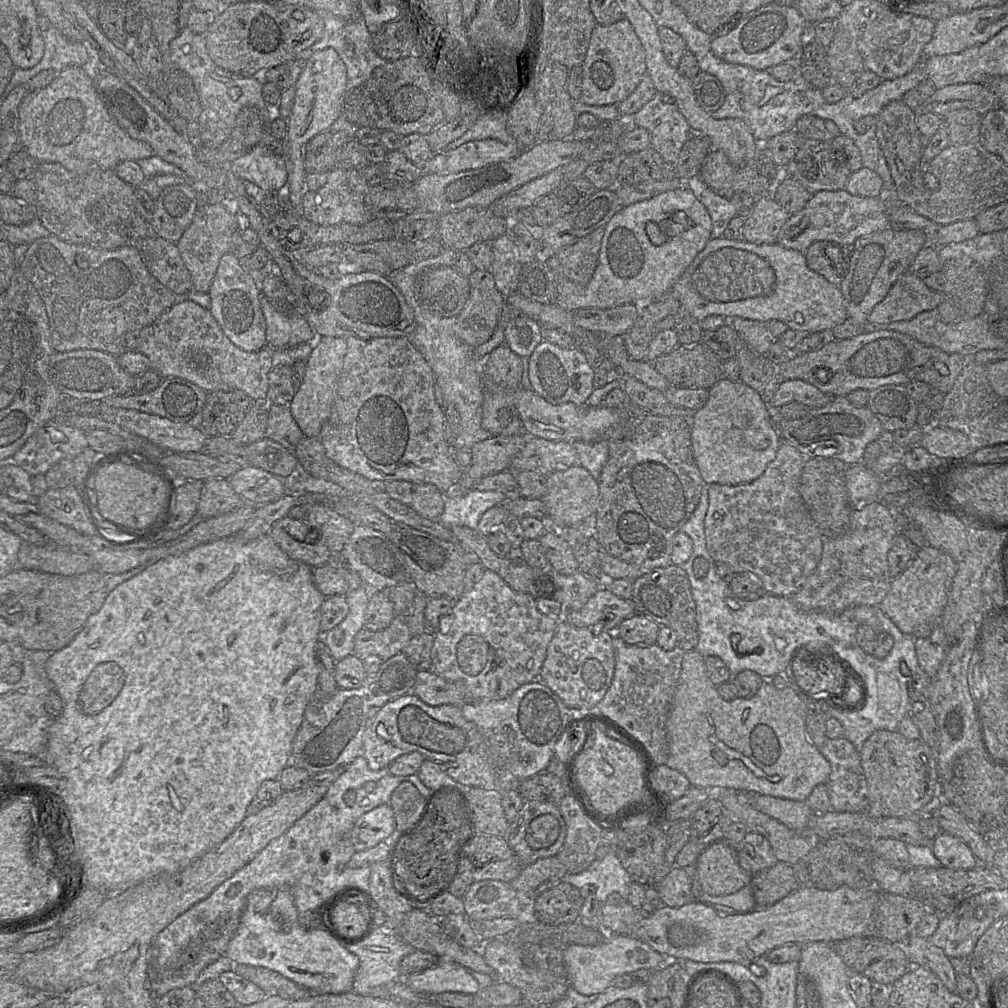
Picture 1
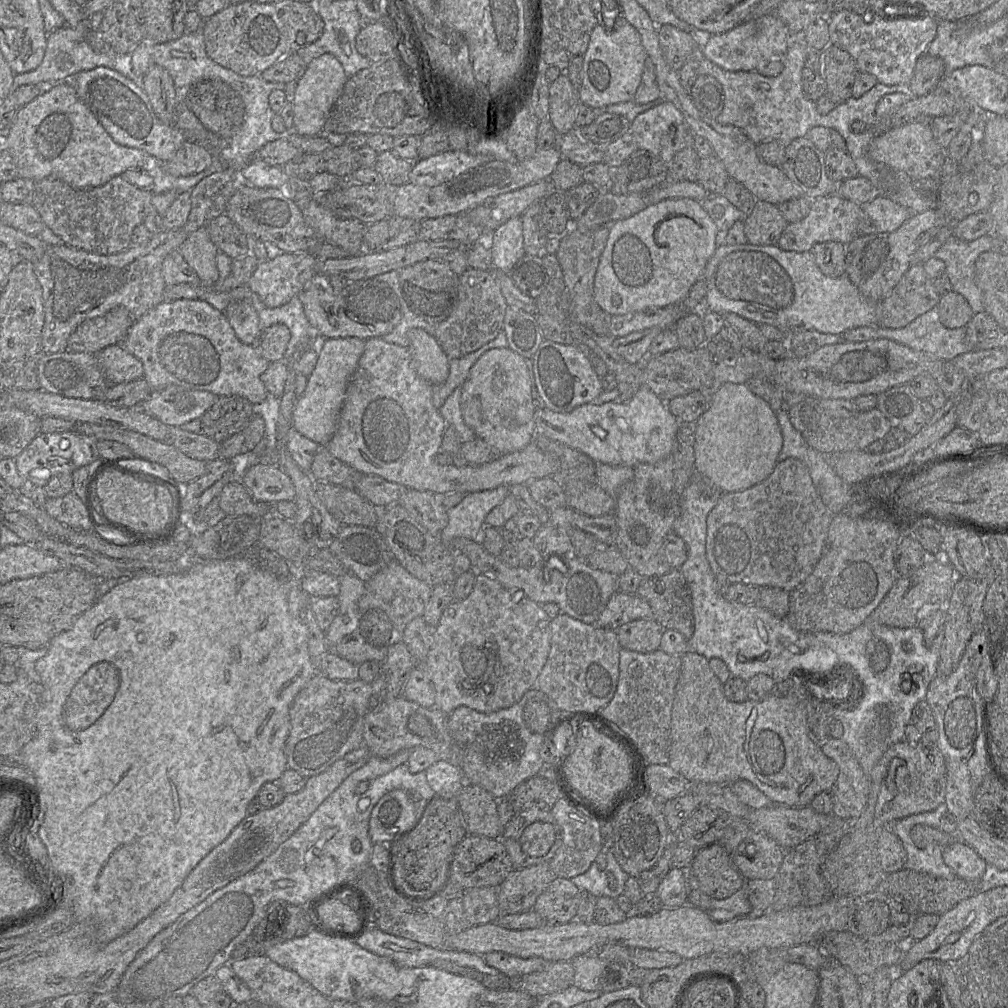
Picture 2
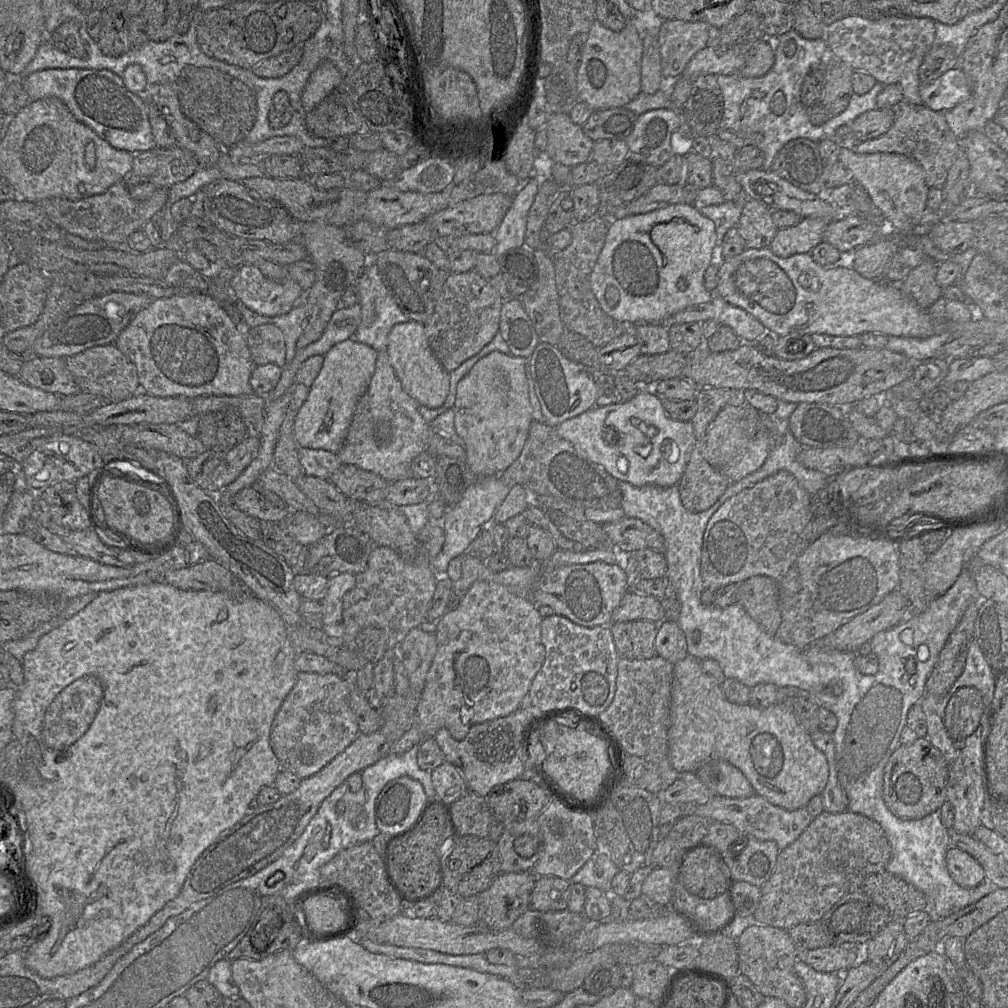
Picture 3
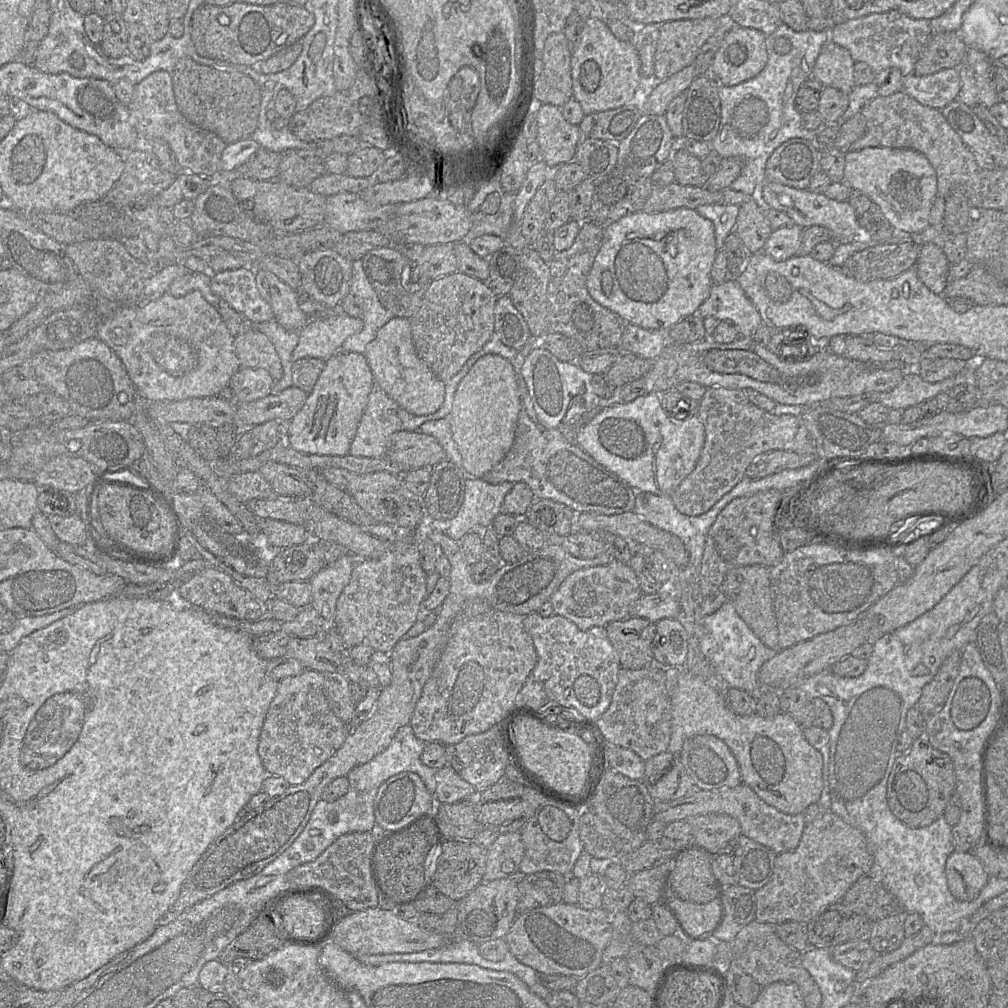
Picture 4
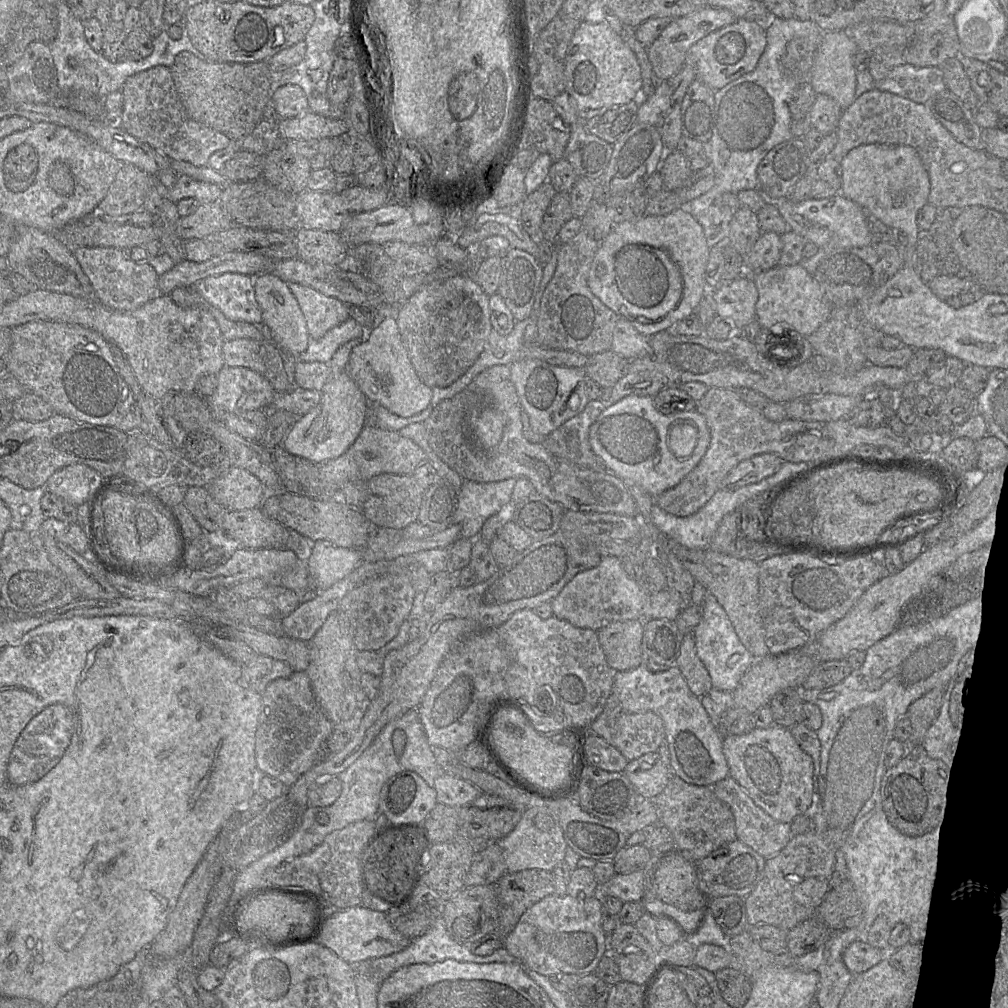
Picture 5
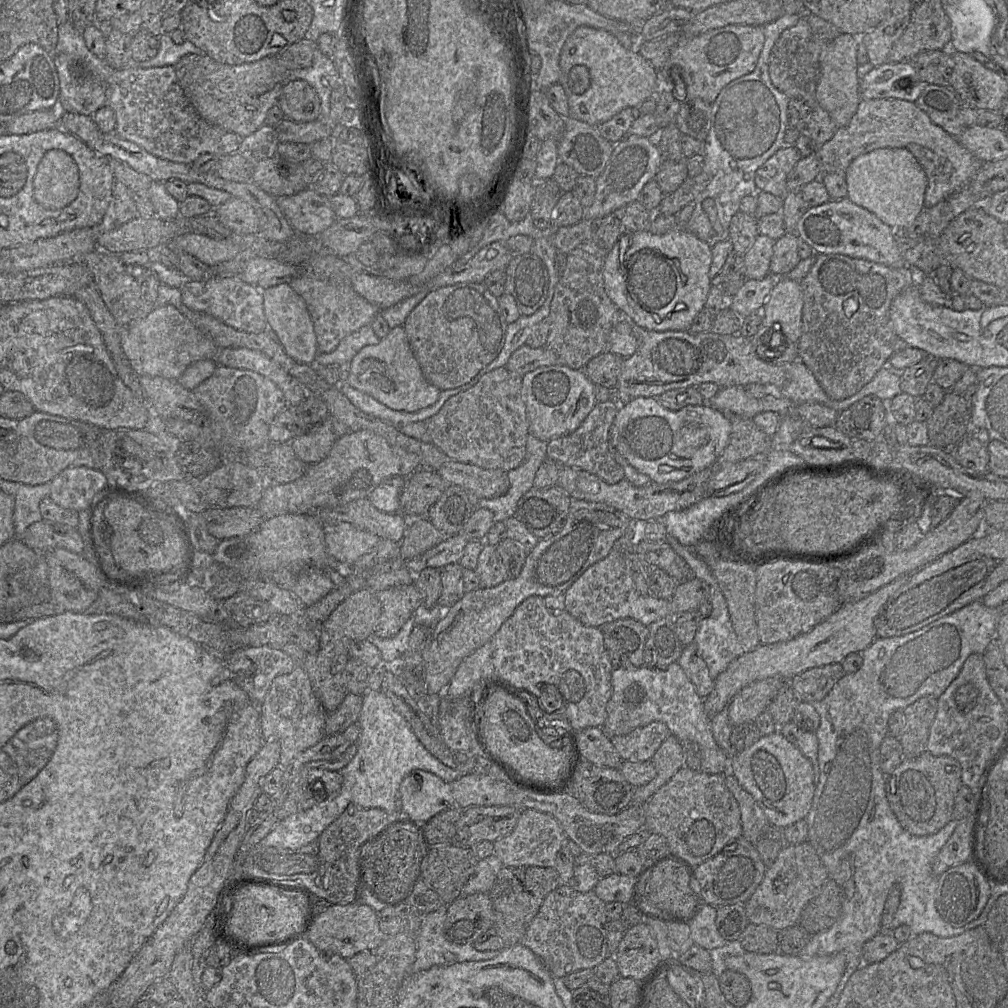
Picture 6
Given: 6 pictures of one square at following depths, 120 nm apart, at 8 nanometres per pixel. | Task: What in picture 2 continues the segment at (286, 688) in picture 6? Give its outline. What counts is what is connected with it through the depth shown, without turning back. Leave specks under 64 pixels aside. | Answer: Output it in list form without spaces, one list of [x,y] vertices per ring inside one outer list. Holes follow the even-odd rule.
[[[316,673],[294,698],[290,710],[290,731],[285,745],[287,768],[296,770],[305,778],[325,771],[347,753],[364,745],[364,719],[370,710],[369,700],[373,694],[385,694],[382,675],[368,683],[361,679],[352,681],[333,680]]]

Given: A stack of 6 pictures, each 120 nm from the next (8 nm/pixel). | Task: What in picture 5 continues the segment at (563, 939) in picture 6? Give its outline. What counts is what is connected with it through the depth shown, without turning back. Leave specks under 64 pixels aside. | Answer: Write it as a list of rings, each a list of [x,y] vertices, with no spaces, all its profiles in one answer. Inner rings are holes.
[[[552,894],[547,896],[542,901],[534,905],[531,910],[521,919],[515,929],[505,939],[505,949],[517,960],[522,962],[523,966],[532,969],[540,974],[546,976],[557,976],[562,974],[579,974],[586,975],[593,973],[597,970],[598,965],[605,954],[605,931],[603,929],[603,919],[605,914],[605,894],[601,896],[593,896],[590,898],[578,897],[571,894]]]

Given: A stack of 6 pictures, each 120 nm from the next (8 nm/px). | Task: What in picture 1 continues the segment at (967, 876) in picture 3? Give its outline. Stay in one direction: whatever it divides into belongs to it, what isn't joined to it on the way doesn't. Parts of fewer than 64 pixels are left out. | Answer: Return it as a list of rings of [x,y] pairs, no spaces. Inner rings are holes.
[[[942,832],[932,840],[931,848],[944,867],[970,870],[979,865],[969,846],[960,838],[948,833]]]

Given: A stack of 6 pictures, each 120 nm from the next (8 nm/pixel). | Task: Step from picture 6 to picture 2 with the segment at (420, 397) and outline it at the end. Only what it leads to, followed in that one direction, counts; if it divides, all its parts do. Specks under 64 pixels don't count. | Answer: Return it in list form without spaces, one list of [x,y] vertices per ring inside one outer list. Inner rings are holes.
[[[413,328],[408,339],[417,374],[433,386],[444,383],[449,376],[450,359],[435,337],[421,328]]]

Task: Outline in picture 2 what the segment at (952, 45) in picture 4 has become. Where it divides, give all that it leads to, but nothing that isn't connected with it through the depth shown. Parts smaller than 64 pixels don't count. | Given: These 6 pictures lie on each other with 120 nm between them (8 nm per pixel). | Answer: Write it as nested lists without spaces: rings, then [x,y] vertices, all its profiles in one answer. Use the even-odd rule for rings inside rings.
[[[924,54],[917,60],[913,77],[908,85],[910,98],[927,95],[938,86],[943,77],[942,59]]]

